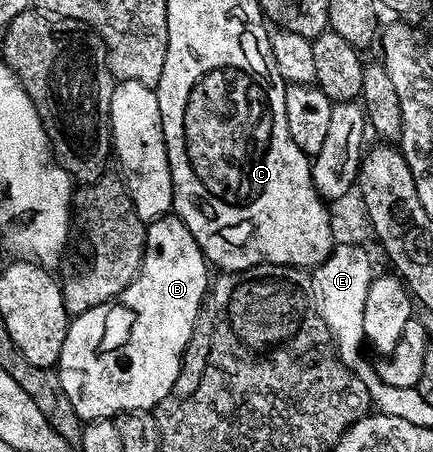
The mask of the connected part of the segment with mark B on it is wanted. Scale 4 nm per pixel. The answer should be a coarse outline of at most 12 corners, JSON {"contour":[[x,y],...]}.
{"contour":[[168,213],[139,274],[67,324],[81,421],[174,392],[209,264]]}

